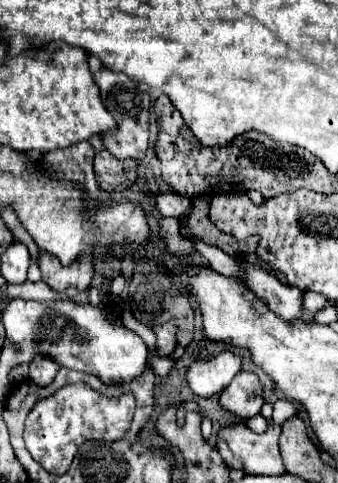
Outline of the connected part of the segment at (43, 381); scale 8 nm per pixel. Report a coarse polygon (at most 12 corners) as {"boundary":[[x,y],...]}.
{"boundary":[[46,355],[30,363],[30,381],[48,387],[60,367]]}

